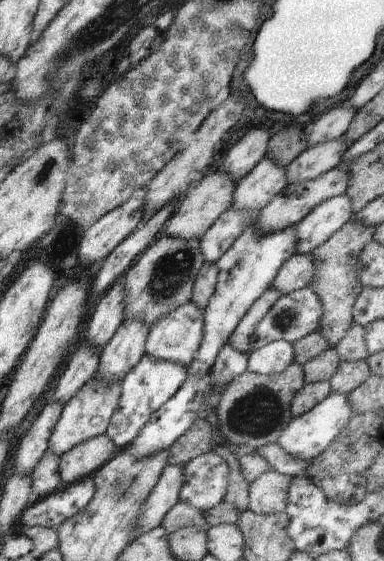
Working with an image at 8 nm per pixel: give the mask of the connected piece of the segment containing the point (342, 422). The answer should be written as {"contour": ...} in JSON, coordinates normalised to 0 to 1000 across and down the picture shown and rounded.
{"contour":[[[862,699],[841,717],[815,724],[810,733],[794,734],[789,742],[763,743],[719,790],[753,813],[763,813],[768,820],[789,820],[789,824],[813,822],[823,813],[852,802],[862,788],[883,774],[893,777],[904,756],[914,752],[922,740],[919,724],[914,724],[914,717],[909,717],[901,702]]]}

